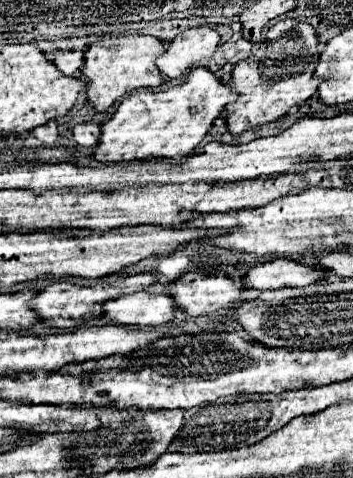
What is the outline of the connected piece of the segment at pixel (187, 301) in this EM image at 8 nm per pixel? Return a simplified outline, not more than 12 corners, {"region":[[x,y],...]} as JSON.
{"region":[[184,273],[166,289],[194,317],[234,307],[246,287]]}

